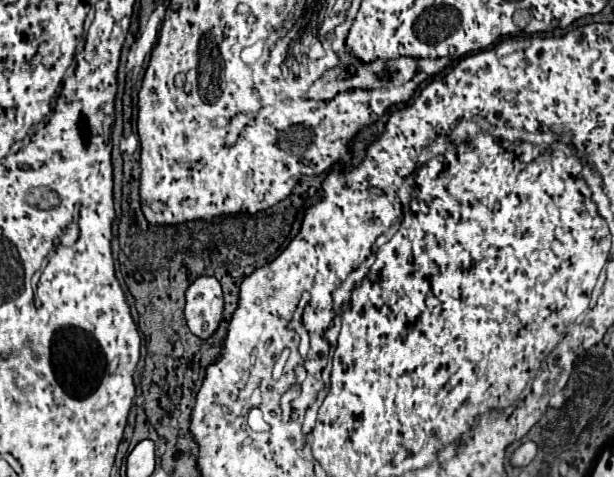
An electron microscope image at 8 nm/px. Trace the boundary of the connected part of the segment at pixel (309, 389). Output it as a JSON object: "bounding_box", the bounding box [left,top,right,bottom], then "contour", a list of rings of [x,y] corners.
{"bounding_box":[292,386,318,410],"contour":[[[304,386],[300,396],[292,402],[292,410],[306,410],[306,406],[310,406],[316,400],[318,394],[318,386]]]}

